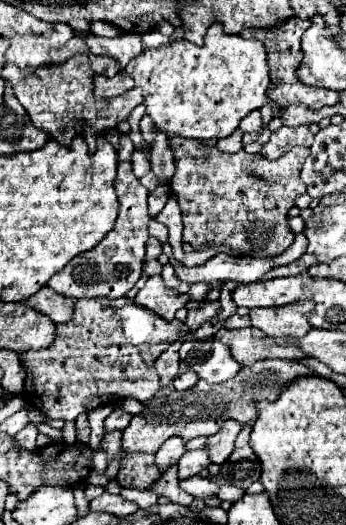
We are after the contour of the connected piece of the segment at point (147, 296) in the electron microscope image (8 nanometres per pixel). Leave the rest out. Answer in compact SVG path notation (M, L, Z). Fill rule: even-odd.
M159 275L149 277L145 287L139 289L139 293L135 297L135 303L139 303L141 307L153 311L155 315L163 317L165 321L173 321L175 311L185 307L187 301L189 301L189 295L183 295L179 291L169 289Z

